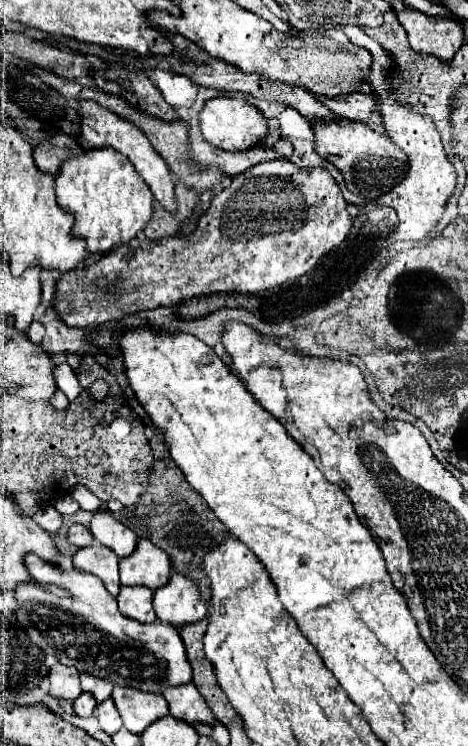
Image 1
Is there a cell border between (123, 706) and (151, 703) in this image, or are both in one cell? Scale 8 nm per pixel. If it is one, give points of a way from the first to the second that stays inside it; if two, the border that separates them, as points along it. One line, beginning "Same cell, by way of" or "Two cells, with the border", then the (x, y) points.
Same cell, by way of (139, 705)

